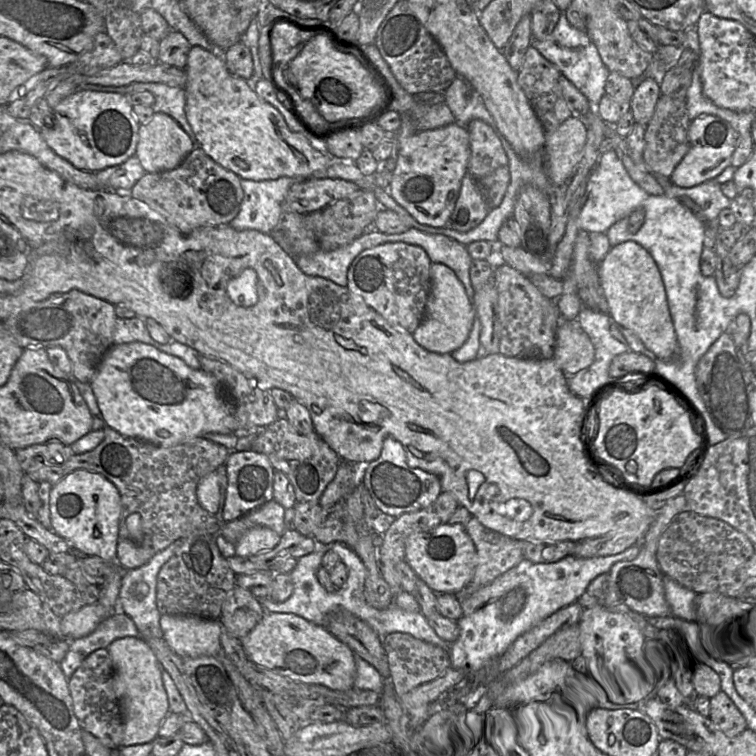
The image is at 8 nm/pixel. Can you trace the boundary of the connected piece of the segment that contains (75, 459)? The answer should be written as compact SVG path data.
M110 427L103 429L105 437L103 441L92 451L74 455L62 465L36 464L26 471L34 481L48 482L56 485L69 474L78 469L85 469L103 475L110 480L119 490L122 498L122 515L119 529L119 537L131 539L127 528L127 519L133 513L141 515L142 542L137 543L142 547L152 547L157 553L165 550L169 545L180 538L186 538L196 534L220 533L220 524L214 514L207 512L197 499L197 487L200 480L211 472L226 465L230 450L225 446L199 437L183 444L161 447L142 440L126 437Z

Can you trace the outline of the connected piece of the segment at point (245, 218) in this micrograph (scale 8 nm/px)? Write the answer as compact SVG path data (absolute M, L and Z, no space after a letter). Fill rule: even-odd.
M279 177L273 180L254 181L241 179L243 199L236 217L229 223L236 230L253 229L271 234L276 242L289 254L291 243L286 233L280 228L281 216L284 212L284 201L292 185L307 178Z

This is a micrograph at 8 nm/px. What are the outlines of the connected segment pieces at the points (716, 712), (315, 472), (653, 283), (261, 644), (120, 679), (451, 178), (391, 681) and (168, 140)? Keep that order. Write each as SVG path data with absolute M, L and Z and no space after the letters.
M722 690L710 698L709 716L713 724L728 737L747 729L747 723L732 699Z
M283 416L258 431L249 451L264 454L275 471L287 476L297 502L318 504L325 489L335 478L341 461L338 454L316 432L310 435L300 434Z
M636 242L620 243L611 247L600 262L599 275L612 319L637 335L655 359L676 358L679 343L663 279L651 254Z
M264 611L261 621L241 643L251 662L293 681L338 691L353 688L356 677L353 651L320 625L300 616Z
M141 637L116 639L107 649L114 664L114 689L124 719L122 747L151 743L158 737L159 728L170 712L160 663Z
M451 123L435 129L420 131L409 137L399 148L392 180L388 188L383 189L388 190L394 200L421 224L445 227L454 211L462 179L468 172L469 158L469 133L465 127Z
M392 633L383 639L389 664L389 677L384 679L382 694L393 694L398 699L416 687L440 677L450 668L449 649L417 639L406 633Z
M156 112L149 121L139 124L136 156L145 172L161 172L177 167L196 147L196 142L169 115Z

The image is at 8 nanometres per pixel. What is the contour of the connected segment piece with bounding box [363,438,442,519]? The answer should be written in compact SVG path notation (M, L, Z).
M392 438L385 439L379 458L368 464L363 485L376 507L395 519L429 507L442 492L435 475L419 468L411 468L407 464L403 446Z

